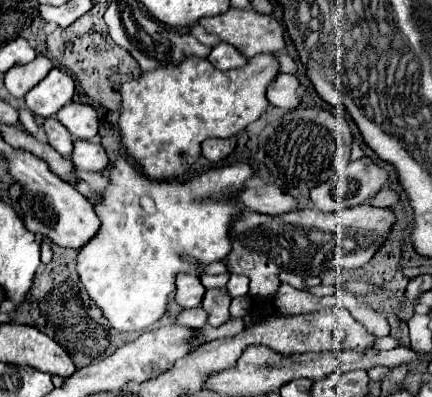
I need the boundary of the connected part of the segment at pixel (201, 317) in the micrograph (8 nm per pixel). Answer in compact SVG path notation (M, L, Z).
M193 308L193 310L183 310L177 316L177 324L193 326L193 328L203 328L207 324L207 314L203 308Z

